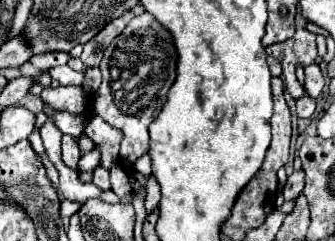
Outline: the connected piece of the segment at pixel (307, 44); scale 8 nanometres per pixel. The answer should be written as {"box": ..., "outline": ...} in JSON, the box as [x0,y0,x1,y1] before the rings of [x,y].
{"box":[266,30,316,98],"outline":[[[296,30],[290,40],[266,46],[266,54],[282,64],[282,78],[288,92],[292,98],[300,98],[304,94],[304,88],[296,78],[296,66],[310,66],[316,60],[316,36],[308,30]]]}

